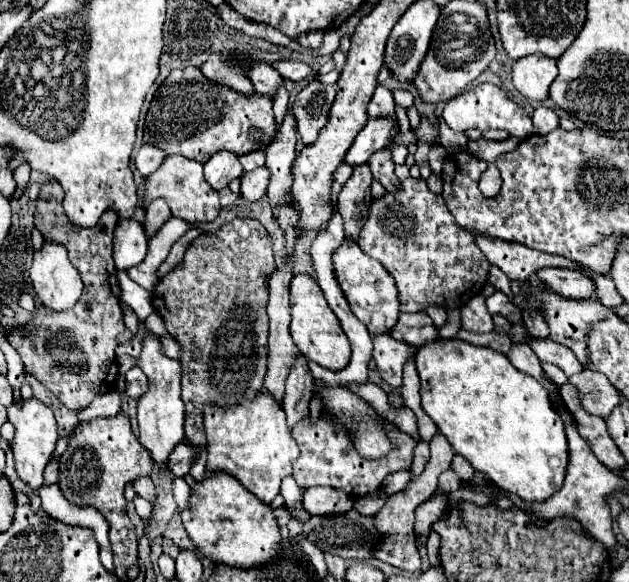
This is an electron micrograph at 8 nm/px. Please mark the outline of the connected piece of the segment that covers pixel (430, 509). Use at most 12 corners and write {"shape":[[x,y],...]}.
{"shape":[[443,494],[415,510],[415,534],[427,536],[445,508]]}

